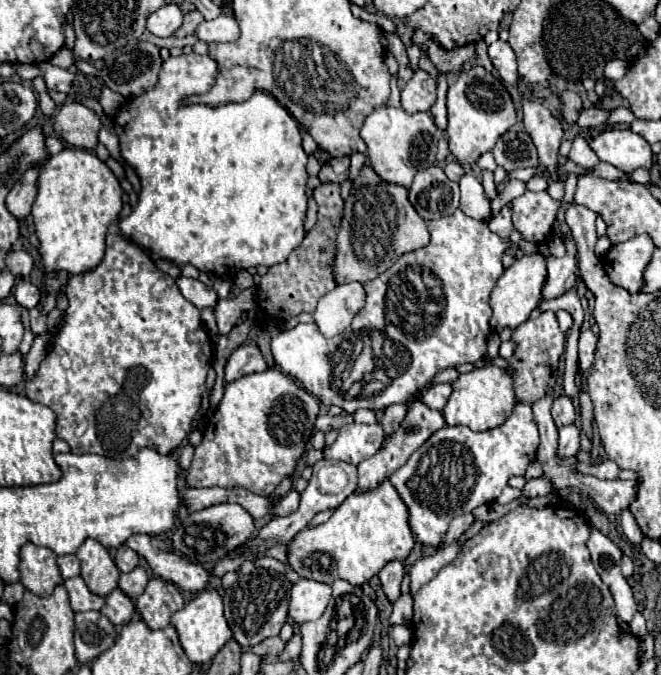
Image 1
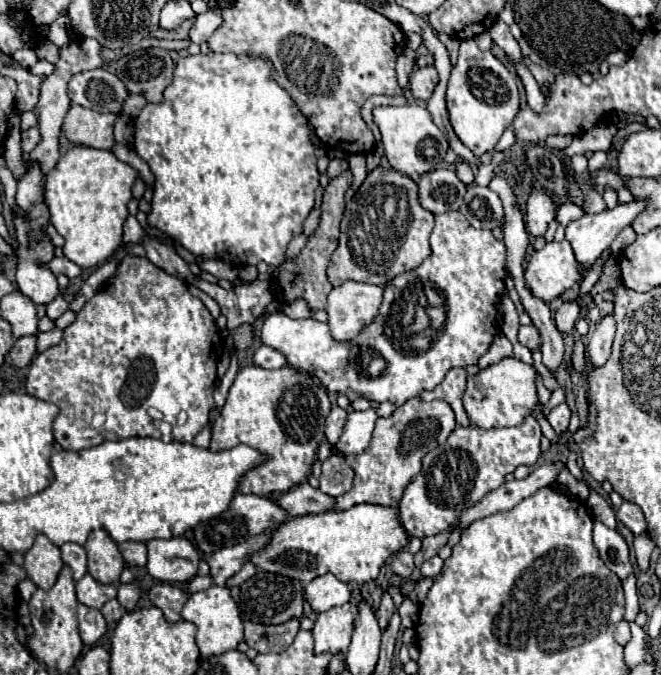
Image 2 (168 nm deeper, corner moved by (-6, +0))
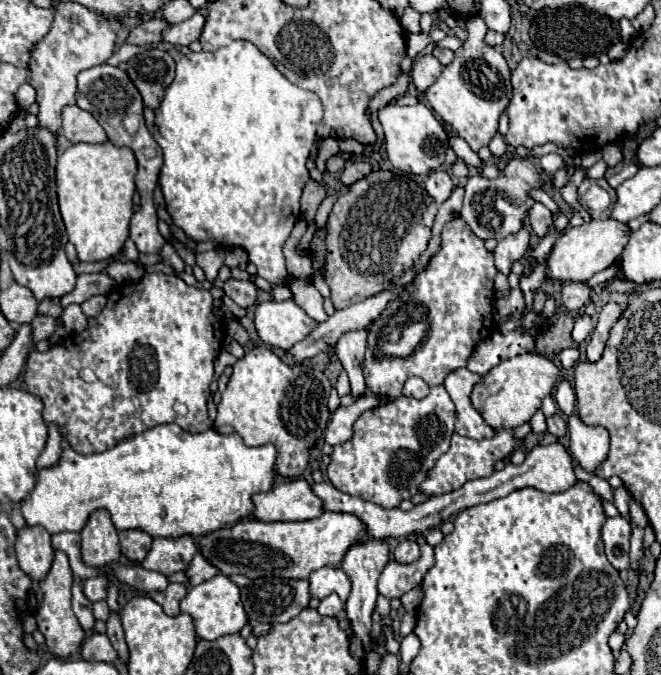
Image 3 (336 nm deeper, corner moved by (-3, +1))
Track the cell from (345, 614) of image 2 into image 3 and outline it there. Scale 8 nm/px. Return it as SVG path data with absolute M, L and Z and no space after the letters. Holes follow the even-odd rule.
M330 594L330 596L326 596L326 598L320 600L318 612L324 614L324 616L338 616L338 612L340 612L342 608L344 608L344 602L342 602L338 596Z

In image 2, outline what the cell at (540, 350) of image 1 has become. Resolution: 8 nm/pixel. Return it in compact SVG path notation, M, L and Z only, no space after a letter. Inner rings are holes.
M567 301L563 303L557 311L555 311L555 327L559 333L567 335L573 331L575 321L579 317L579 305L575 301Z

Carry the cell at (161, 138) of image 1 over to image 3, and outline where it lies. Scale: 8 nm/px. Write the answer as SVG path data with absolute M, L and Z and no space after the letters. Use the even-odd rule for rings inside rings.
M234 40L234 42L230 42L230 46L224 46L224 48L218 48L212 52L188 52L188 54L184 54L176 64L176 78L168 86L164 100L162 100L160 108L156 110L156 120L154 120L154 130L152 130L154 140L158 142L158 146L164 152L164 166L160 172L160 188L162 188L162 194L166 198L166 210L172 216L174 224L180 226L186 232L186 236L196 240L196 242L214 238L224 248L232 248L232 246L244 248L250 256L250 262L256 264L258 276L268 280L272 284L272 288L286 284L288 270L286 270L282 246L284 246L286 238L290 236L292 226L300 218L300 194L302 194L302 188L306 186L306 182L310 180L306 160L310 158L310 150L316 144L316 138L318 138L316 128L320 122L322 122L322 104L320 104L318 96L310 90L302 90L302 88L290 84L282 76L282 72L272 64L272 60L266 54L262 54L252 42Z

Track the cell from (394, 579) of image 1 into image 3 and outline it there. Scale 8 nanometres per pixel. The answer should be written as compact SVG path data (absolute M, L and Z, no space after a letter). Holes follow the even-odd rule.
M406 538L402 540L396 550L394 550L394 560L402 562L402 564L410 564L410 562L416 562L420 556L420 546L414 538Z

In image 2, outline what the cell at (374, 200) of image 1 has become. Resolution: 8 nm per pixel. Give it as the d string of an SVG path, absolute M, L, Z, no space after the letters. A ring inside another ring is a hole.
M377 167L367 175L363 187L359 187L355 197L345 207L339 247L331 257L327 277L333 287L343 285L347 279L387 285L393 277L415 269L431 255L431 231L433 213L419 205L417 183L393 169Z

